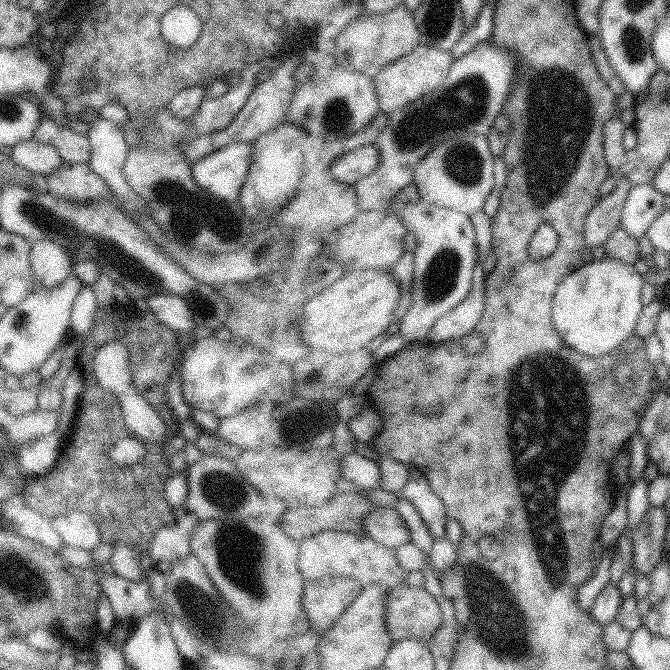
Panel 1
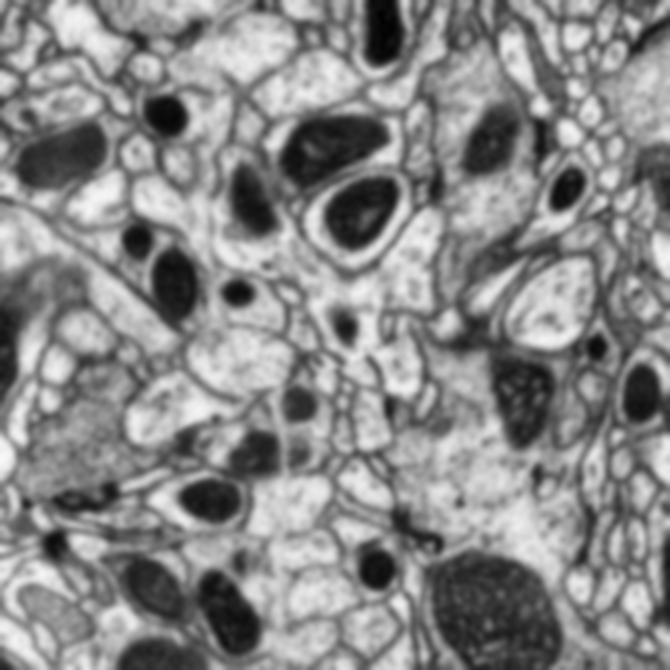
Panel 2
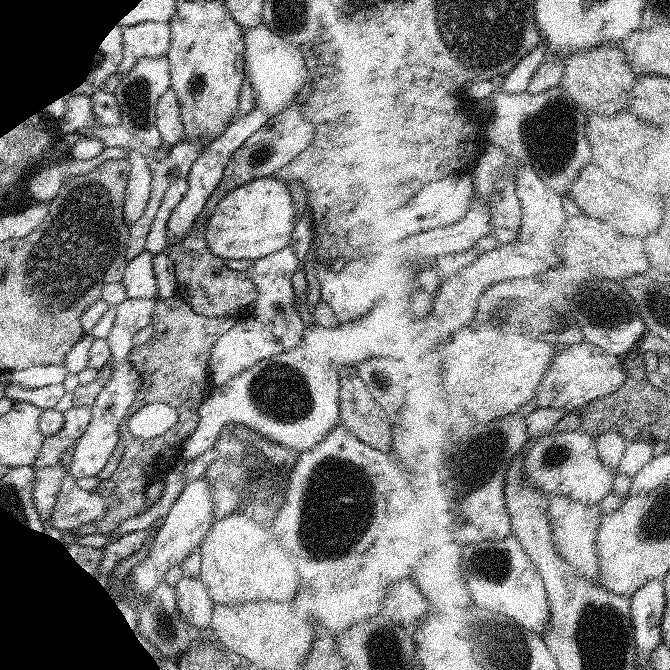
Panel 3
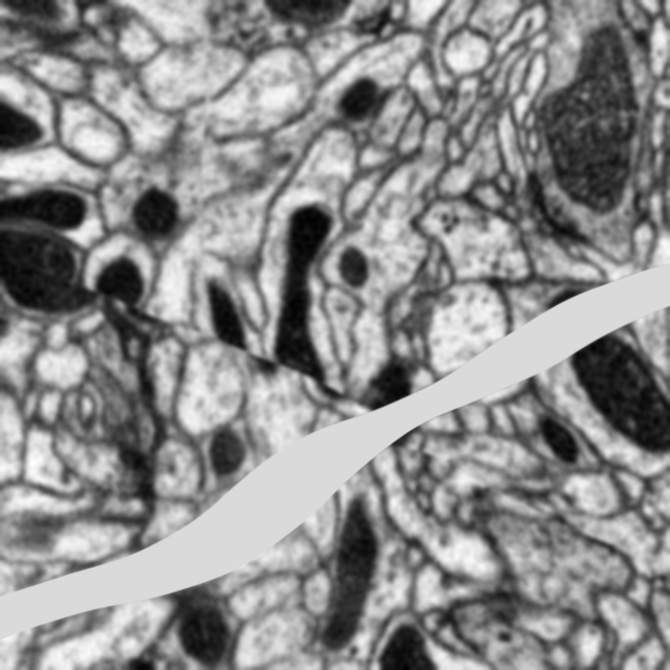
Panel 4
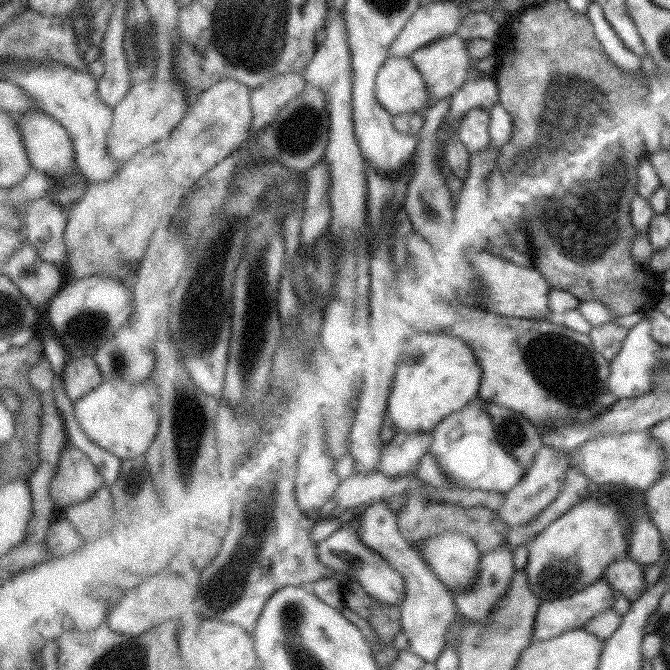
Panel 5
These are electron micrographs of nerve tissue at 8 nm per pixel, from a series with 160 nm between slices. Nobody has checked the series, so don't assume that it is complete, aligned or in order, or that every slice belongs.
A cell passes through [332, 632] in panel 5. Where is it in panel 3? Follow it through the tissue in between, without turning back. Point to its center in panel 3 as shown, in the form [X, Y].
[577, 4]

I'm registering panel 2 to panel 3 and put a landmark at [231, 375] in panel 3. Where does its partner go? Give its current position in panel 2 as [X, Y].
[420, 194]

